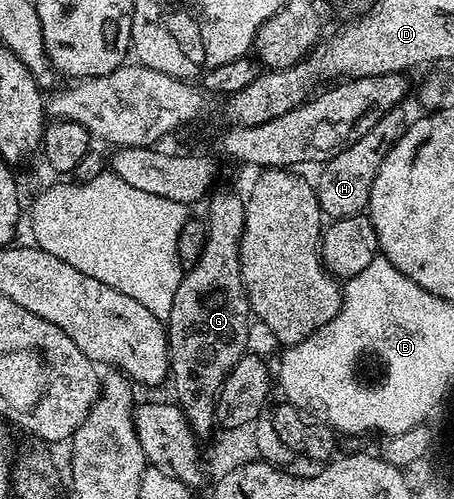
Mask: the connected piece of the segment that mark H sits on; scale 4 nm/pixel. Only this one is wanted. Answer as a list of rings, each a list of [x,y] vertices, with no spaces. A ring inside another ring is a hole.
[[[403,107],[392,108],[362,138],[355,140],[346,150],[340,151],[334,159],[323,165],[322,174],[318,182],[316,181],[315,189],[319,198],[320,211],[327,219],[361,215],[367,209],[374,178],[377,177],[386,154],[408,129],[410,118],[404,111]]]

